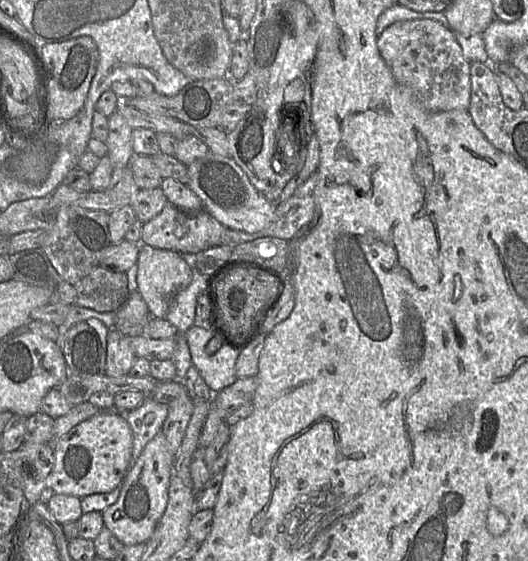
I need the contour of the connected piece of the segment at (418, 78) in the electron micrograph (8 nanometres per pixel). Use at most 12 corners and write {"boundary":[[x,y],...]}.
{"boundary":[[433,19],[377,36],[398,83],[430,112],[467,110],[470,62]]}

